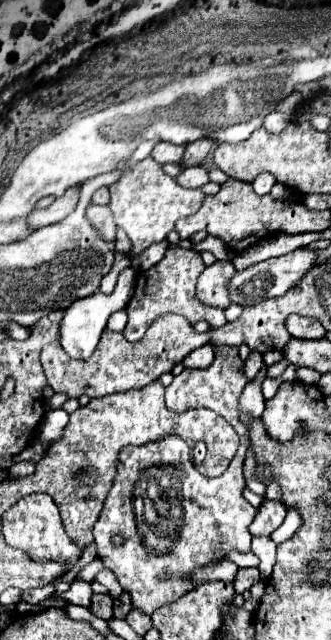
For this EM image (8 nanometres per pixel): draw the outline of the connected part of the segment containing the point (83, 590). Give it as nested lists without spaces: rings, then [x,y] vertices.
[[[75,580],[69,590],[63,593],[55,590],[52,596],[68,600],[73,602],[73,604],[79,604],[79,606],[85,606],[85,608],[87,608],[89,602],[91,602],[91,594],[93,594],[93,592],[91,592],[91,586],[89,586],[87,582]]]

